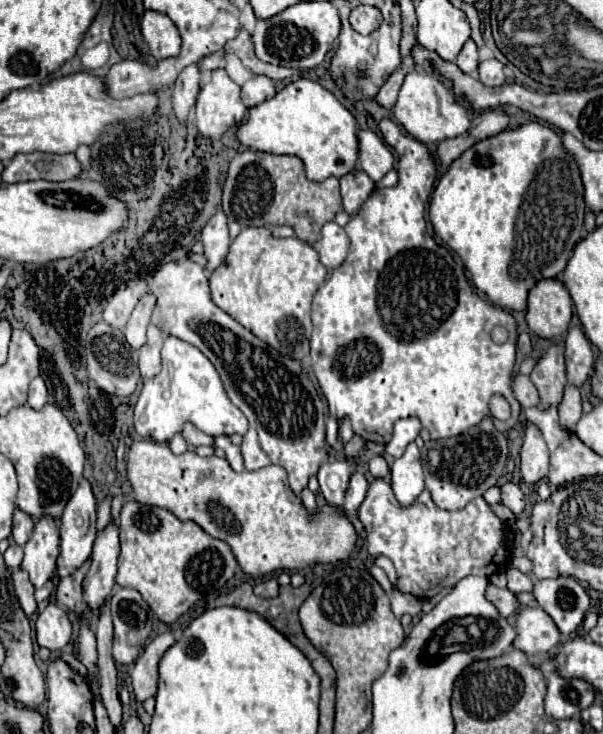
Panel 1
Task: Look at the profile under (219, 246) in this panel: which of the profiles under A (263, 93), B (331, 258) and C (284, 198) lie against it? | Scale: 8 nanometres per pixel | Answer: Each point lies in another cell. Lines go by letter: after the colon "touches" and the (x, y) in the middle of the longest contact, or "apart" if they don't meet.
A: apart
B: apart
C: touches (225, 215)

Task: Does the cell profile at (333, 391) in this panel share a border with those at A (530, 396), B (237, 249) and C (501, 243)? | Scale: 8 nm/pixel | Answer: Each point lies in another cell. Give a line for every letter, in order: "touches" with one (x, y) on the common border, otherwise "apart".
A: touches (513, 392)
B: touches (310, 315)
C: touches (468, 275)

